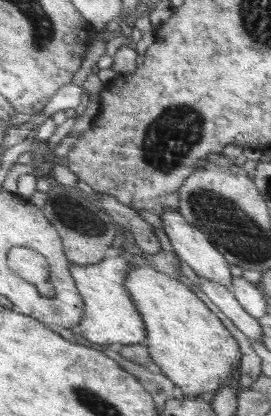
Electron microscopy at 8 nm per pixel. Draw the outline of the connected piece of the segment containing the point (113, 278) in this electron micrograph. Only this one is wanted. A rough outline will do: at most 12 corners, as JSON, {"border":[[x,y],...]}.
{"border":[[129,257],[69,266],[95,344],[145,341],[122,283]]}

